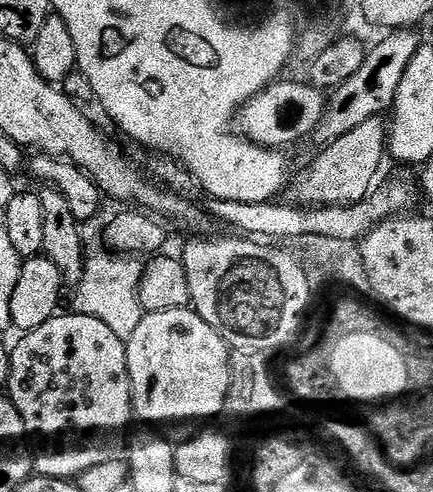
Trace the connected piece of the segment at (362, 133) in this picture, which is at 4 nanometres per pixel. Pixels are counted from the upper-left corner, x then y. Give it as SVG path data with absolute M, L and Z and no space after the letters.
M376 118L361 122L357 130L349 130L349 134L341 134L341 138L330 141L324 147L327 149L317 153L315 161L308 168L290 177L285 189L286 203L301 208L322 208L345 207L347 204L361 202L371 194L380 179L379 167L383 164L383 156L385 160L388 131L388 125Z

